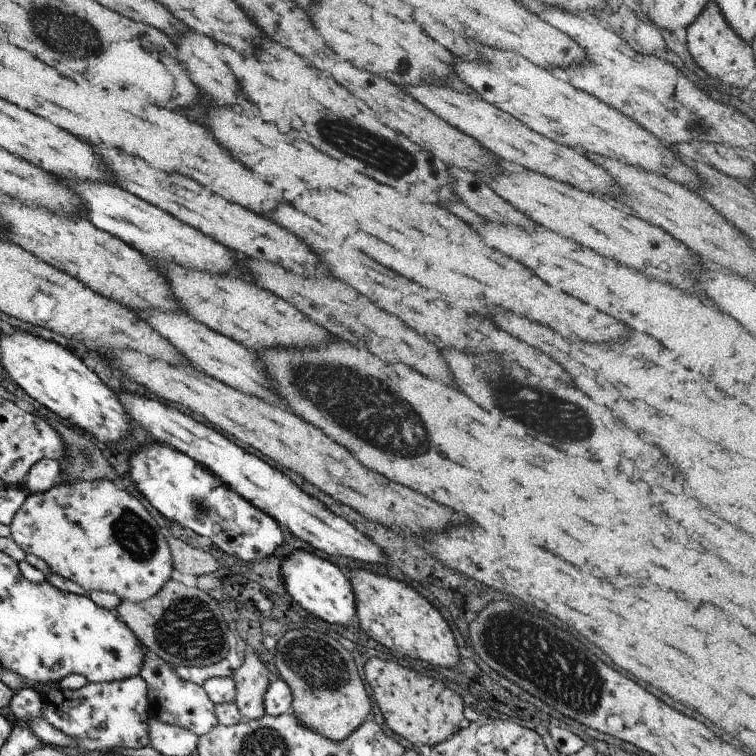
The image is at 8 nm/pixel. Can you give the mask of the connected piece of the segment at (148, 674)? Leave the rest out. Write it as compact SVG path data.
M144 656L138 676L145 682L147 688L149 715L156 716L156 720L185 728L197 738L205 735L217 723L214 705L205 695L202 686L181 680L169 664L157 664L156 661Z

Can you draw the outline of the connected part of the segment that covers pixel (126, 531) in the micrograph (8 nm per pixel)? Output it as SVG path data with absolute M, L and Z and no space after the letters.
M97 479L92 481L73 481L59 483L51 486L45 492L28 493L23 500L23 504L19 506L19 510L15 512L11 522L8 524L10 536L13 542L27 554L33 554L37 558L41 558L49 567L51 572L59 574L59 576L71 580L85 592L91 590L103 590L109 594L115 594L120 601L128 600L129 602L145 602L147 598L151 598L153 594L157 594L161 590L161 586L167 582L171 572L173 571L173 558L171 558L169 546L166 542L166 533L161 532L162 528L159 527L157 522L151 518L147 510L133 497L119 487L114 482L109 482L105 479Z

